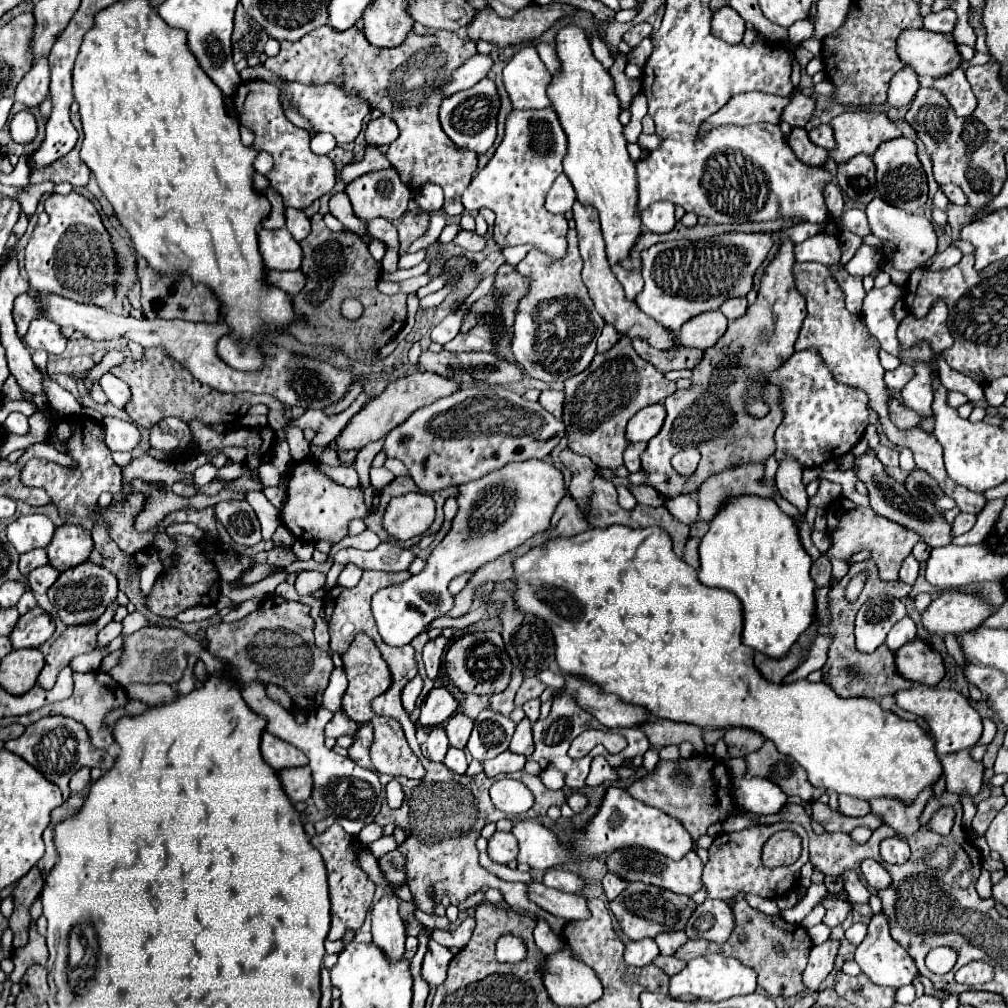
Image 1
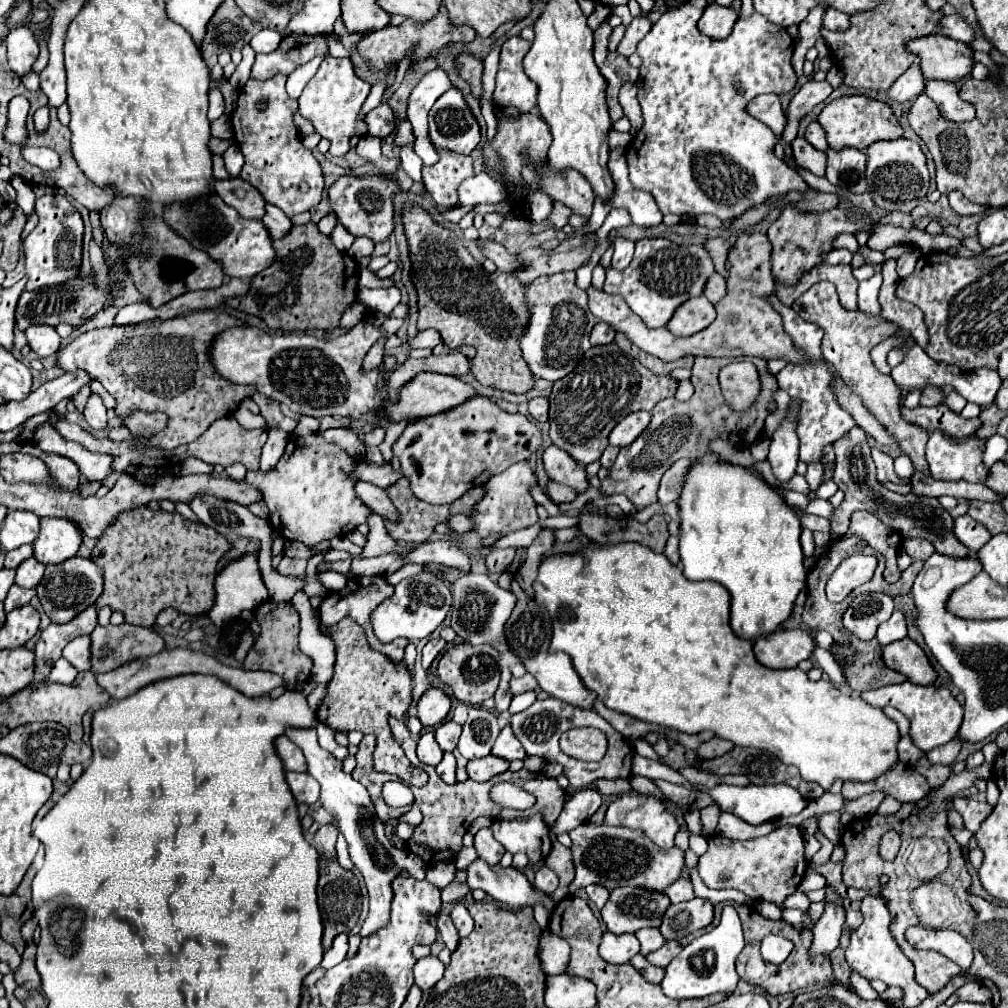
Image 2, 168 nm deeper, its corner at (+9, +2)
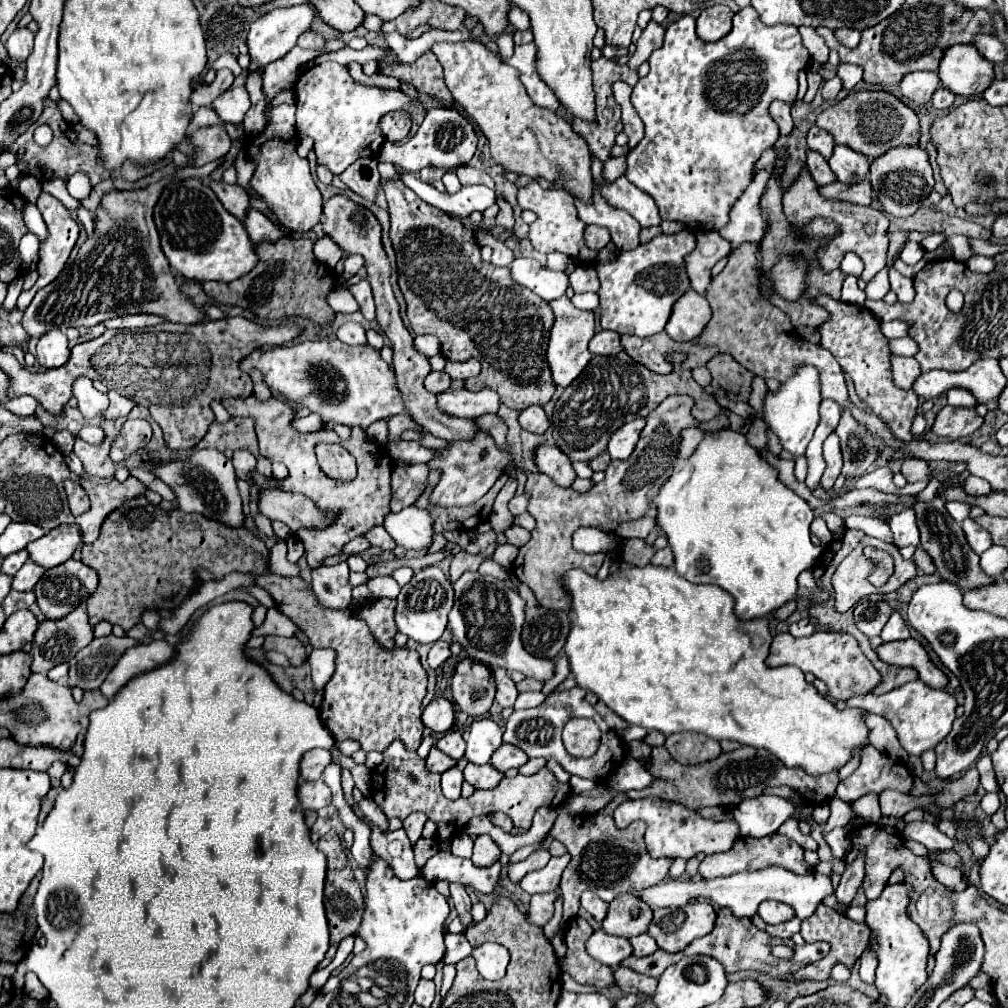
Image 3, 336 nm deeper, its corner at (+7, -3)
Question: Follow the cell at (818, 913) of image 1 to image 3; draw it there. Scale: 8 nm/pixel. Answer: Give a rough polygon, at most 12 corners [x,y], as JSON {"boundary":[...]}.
{"boundary":[[800,920],[768,926],[766,932],[778,938],[792,938],[800,932]]}

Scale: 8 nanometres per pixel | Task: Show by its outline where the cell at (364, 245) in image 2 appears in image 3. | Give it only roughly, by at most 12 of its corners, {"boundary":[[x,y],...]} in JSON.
{"boundary":[[346,256],[344,278],[352,278],[364,266],[364,258]]}

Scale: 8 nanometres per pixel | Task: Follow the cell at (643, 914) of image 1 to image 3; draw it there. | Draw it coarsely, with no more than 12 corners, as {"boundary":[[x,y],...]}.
{"boundary":[[634,894],[610,902],[604,932],[632,938],[648,930],[652,910]]}

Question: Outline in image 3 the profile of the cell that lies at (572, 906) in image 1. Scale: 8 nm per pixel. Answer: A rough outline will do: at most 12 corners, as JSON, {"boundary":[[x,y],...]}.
{"boundary":[[438,852],[420,874],[428,882],[458,882],[492,894],[500,864],[478,868]]}

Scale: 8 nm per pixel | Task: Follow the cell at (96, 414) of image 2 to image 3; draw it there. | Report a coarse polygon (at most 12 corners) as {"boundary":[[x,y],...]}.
{"boundary":[[80,376],[72,384],[78,410],[86,418],[102,418],[106,394]]}

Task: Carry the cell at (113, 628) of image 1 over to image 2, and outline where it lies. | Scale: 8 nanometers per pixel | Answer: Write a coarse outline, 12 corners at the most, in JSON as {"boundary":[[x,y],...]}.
{"boundary":[[90,635],[76,637],[62,653],[78,671],[92,671]]}

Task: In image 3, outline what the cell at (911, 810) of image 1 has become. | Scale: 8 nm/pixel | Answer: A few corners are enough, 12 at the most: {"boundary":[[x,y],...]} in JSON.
{"boundary":[[868,744],[836,796],[854,802],[888,788],[910,794],[902,762]]}

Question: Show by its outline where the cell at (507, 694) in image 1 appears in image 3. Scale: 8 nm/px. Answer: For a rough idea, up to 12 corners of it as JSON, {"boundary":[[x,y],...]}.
{"boundary":[[492,668],[496,680],[496,702],[514,706],[516,684],[508,670]]}

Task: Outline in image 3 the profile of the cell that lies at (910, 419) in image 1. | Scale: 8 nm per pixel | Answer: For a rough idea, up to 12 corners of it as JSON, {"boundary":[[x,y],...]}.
{"boundary":[[944,406],[932,426],[940,438],[974,434],[984,418],[974,408]]}

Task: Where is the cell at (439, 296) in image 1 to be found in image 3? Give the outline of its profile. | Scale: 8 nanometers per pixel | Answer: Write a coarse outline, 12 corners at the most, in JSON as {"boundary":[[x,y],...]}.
{"boundary":[[340,340],[254,350],[268,388],[324,422],[404,412],[394,370]]}

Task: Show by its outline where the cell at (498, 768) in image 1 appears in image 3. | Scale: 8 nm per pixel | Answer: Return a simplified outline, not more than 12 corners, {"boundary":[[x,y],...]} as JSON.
{"boundary":[[492,764],[464,768],[464,780],[474,788],[490,790],[504,774]]}

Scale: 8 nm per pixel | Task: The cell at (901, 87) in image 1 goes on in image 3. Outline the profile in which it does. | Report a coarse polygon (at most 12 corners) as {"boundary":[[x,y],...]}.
{"boundary":[[912,72],[900,82],[908,100],[926,104],[940,88],[936,72]]}

